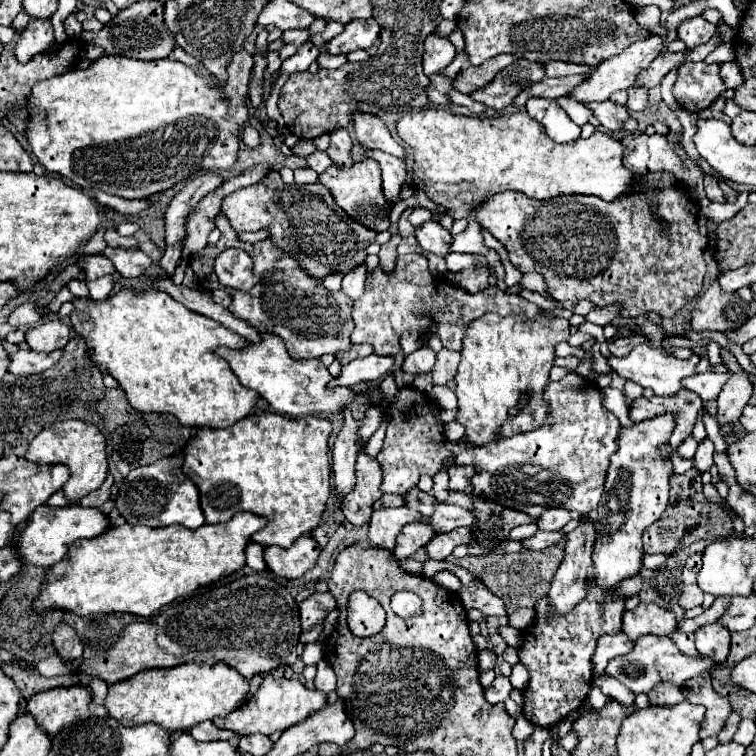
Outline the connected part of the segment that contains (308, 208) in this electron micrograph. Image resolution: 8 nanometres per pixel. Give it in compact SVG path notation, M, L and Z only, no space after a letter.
M270 170L258 184L236 190L222 202L222 212L228 216L236 232L258 232L264 230L268 238L274 240L276 248L282 248L286 254L294 254L296 260L318 280L334 274L340 266L340 272L346 274L358 268L366 260L366 248L376 240L376 232L350 220L342 208L330 196L330 190L316 184L292 184L286 186L276 170Z

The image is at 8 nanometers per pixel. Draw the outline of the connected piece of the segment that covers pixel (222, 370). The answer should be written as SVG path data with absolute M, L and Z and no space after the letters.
M120 290L100 302L78 298L74 306L72 328L90 344L94 364L104 366L118 380L128 402L138 412L172 414L182 426L224 428L246 418L260 400L258 392L244 388L226 360L214 354L218 346L246 348L248 340L184 308L170 294L160 290Z

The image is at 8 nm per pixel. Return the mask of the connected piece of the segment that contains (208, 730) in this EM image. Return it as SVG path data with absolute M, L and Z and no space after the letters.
M202 722L198 726L194 726L192 730L188 730L188 734L194 740L228 740L228 742L236 742L240 736L236 732L226 732L218 726L214 726L214 722Z

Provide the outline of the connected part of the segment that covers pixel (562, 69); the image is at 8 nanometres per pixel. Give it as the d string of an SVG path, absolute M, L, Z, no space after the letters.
M554 60L546 62L544 68L546 68L546 76L552 76L552 78L564 78L564 76L572 76L572 74L590 76L594 70L586 64L566 64L566 62L554 62Z

